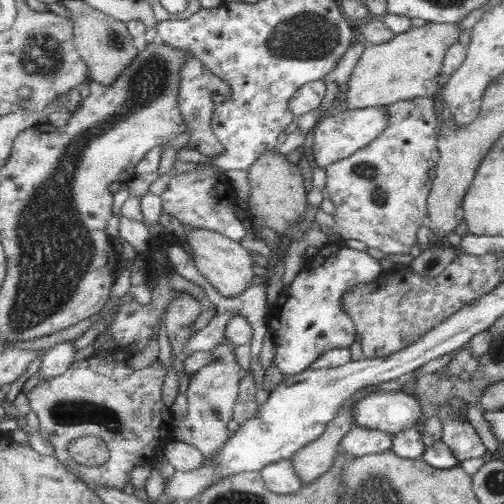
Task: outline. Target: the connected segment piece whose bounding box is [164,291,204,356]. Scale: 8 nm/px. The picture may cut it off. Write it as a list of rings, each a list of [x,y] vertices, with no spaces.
[[[177,291],[179,296],[175,298],[168,315],[165,327],[169,333],[169,339],[173,346],[172,354],[178,356],[186,352],[190,338],[194,336],[194,321],[201,316],[204,309],[192,294]]]

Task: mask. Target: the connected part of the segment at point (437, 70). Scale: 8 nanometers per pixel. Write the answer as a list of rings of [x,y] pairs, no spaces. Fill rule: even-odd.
[[[426,23],[422,28],[410,27],[406,32],[395,34],[389,41],[382,44],[369,44],[358,59],[350,80],[348,80],[348,92],[346,92],[348,108],[368,108],[389,105],[401,100],[412,100],[418,97],[432,97],[436,92],[436,86],[443,80],[441,68],[443,58],[449,46],[458,42],[461,32],[459,23]]]

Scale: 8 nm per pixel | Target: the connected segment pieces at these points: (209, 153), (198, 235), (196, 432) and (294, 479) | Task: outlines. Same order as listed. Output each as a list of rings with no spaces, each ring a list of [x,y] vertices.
[[[194,55],[186,58],[180,74],[182,74],[182,80],[180,80],[179,103],[181,104],[182,115],[188,123],[188,131],[191,131],[189,147],[194,149],[203,160],[212,160],[216,155],[221,155],[225,148],[216,138],[215,132],[212,132],[211,120],[214,108],[211,94],[217,92],[220,95],[231,97],[232,90],[228,86],[228,82],[224,82],[219,76],[210,72],[199,58],[194,58]]]
[[[196,228],[187,229],[184,238],[188,238],[189,244],[192,246],[193,260],[198,272],[222,296],[226,298],[238,296],[252,285],[255,263],[250,255],[250,250],[238,241],[230,240],[230,237],[213,230]]]
[[[224,335],[223,342],[213,349],[213,360],[200,371],[194,373],[194,381],[189,387],[188,403],[189,413],[183,421],[175,425],[177,441],[194,445],[205,460],[218,455],[222,447],[230,439],[229,423],[233,420],[233,411],[237,404],[237,396],[240,394],[242,368],[236,362],[234,350],[237,346],[230,343],[230,339]]]
[[[289,459],[268,464],[262,468],[261,477],[264,484],[276,494],[292,495],[303,485]]]

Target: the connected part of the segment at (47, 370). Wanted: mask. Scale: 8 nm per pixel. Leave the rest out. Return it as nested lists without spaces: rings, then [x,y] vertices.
[[[76,340],[64,342],[56,345],[46,352],[41,364],[41,381],[50,381],[58,376],[64,375],[70,371],[70,367],[76,362]]]

